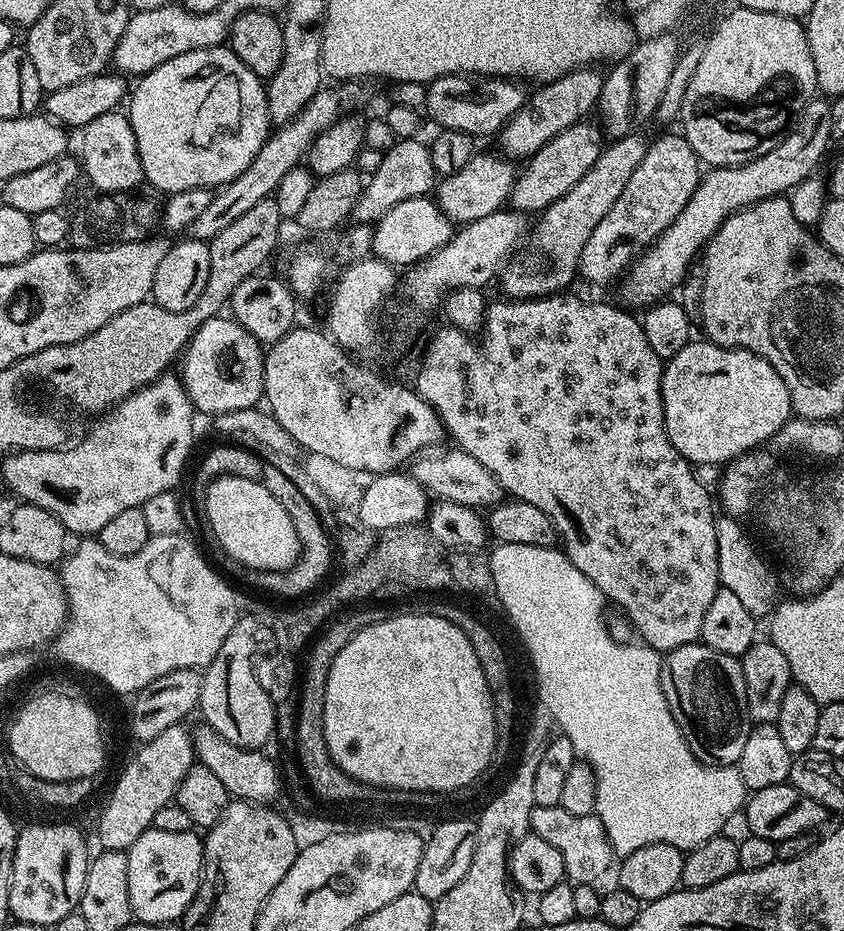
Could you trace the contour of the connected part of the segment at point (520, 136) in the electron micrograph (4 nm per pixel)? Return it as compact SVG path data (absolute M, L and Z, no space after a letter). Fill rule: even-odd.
M581 66L573 72L567 72L556 80L539 85L536 93L529 95L526 102L505 123L498 133L499 151L505 157L520 162L533 156L550 138L562 134L570 126L581 123L588 111L595 109L600 102L605 73L596 66ZM521 159L521 160L520 160ZM520 160L520 161L519 161Z

